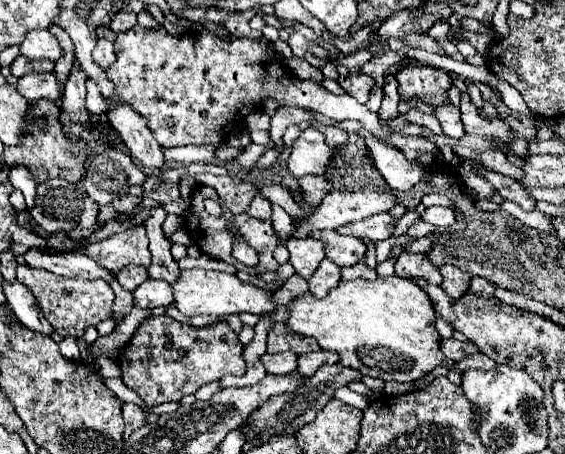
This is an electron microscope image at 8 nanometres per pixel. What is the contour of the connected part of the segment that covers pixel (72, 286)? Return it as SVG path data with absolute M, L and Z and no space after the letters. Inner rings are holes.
M18 266L18 280L26 284L32 294L36 296L44 318L50 322L50 326L62 334L62 336L82 336L88 324L98 324L113 313L115 295L108 288L108 282L104 280L80 280L80 278L60 278L52 272L38 270L32 266Z

